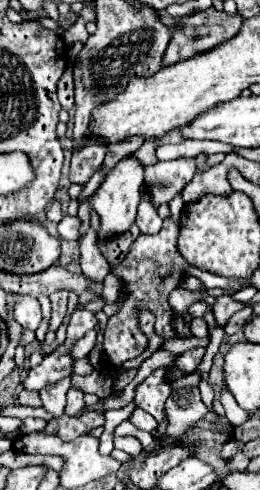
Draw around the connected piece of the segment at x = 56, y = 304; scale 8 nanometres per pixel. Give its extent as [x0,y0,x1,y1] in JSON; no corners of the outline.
[49,292,69,330]

